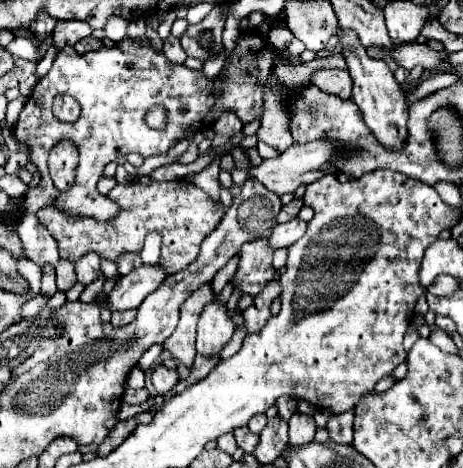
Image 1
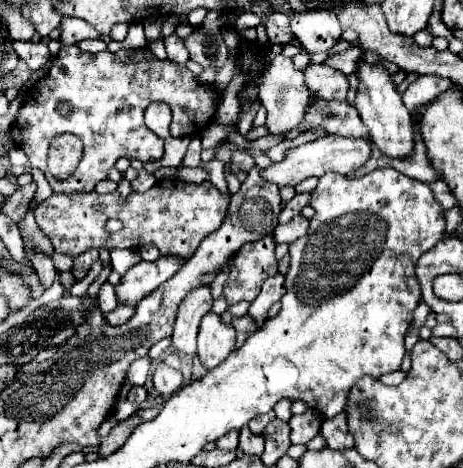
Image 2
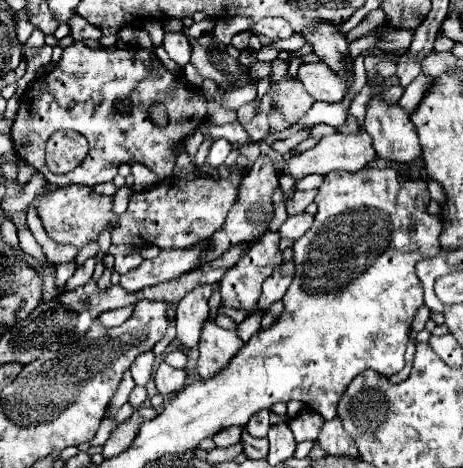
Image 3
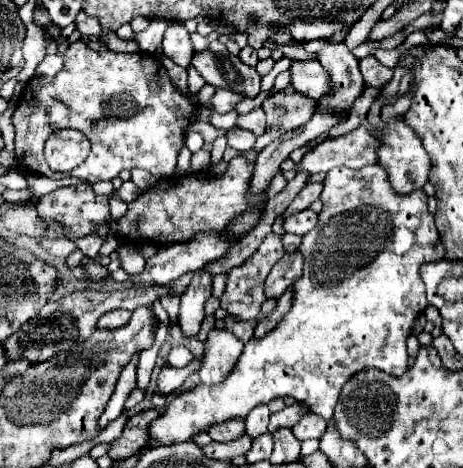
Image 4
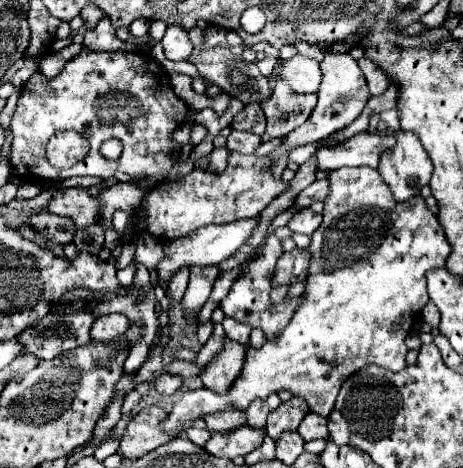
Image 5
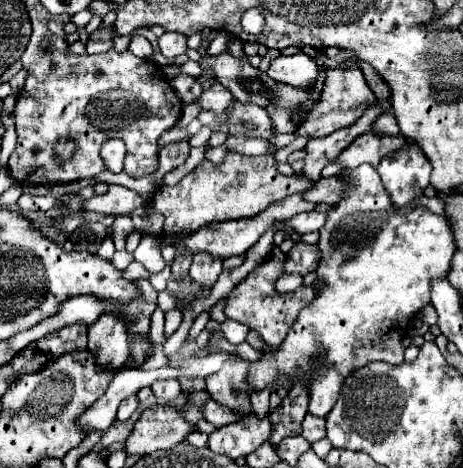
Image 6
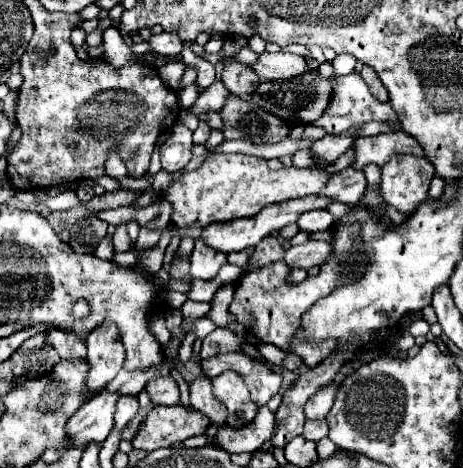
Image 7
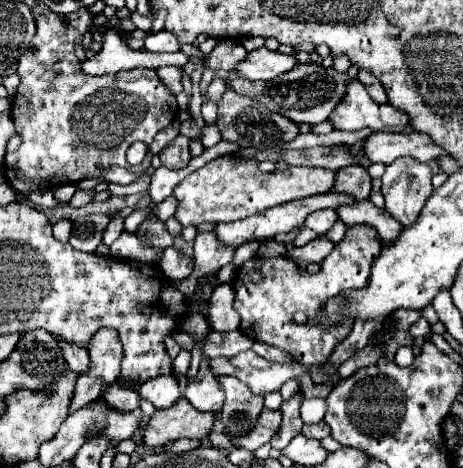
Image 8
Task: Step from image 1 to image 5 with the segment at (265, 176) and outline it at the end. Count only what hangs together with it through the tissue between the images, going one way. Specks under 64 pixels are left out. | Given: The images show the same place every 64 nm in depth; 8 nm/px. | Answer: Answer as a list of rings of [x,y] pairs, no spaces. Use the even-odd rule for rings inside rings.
[[[358,132],[348,140],[332,146],[322,146],[316,152],[318,170],[334,170],[342,166],[370,166],[376,168],[380,154],[394,146],[394,136],[376,136],[370,132]]]

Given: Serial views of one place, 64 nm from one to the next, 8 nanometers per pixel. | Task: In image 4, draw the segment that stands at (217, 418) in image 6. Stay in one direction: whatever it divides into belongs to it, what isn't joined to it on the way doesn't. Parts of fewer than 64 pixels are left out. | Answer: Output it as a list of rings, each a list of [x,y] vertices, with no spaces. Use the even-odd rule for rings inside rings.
[[[228,420],[224,424],[212,426],[208,430],[208,434],[212,436],[214,442],[230,442],[230,440],[236,440],[236,438],[244,436],[244,420]]]

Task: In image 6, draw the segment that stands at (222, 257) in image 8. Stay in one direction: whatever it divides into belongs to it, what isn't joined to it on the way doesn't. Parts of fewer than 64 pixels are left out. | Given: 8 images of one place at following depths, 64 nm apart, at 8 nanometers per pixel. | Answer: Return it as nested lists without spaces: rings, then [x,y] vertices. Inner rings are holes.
[[[198,252],[190,266],[190,278],[200,286],[212,286],[222,272],[222,260],[208,256],[206,252]]]

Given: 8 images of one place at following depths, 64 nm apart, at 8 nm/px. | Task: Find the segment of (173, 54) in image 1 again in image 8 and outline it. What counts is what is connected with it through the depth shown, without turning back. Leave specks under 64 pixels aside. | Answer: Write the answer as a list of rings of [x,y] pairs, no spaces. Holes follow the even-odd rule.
[[[160,30],[156,34],[148,34],[144,40],[144,48],[150,52],[178,52],[180,44],[176,36],[172,36],[166,30]]]

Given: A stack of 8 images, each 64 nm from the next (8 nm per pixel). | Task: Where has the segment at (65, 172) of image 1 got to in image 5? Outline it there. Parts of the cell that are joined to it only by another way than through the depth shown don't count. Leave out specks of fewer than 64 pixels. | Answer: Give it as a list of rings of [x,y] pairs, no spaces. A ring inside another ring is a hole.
[[[58,132],[46,144],[48,162],[60,170],[72,168],[86,154],[88,154],[88,142],[80,136],[80,132]]]

